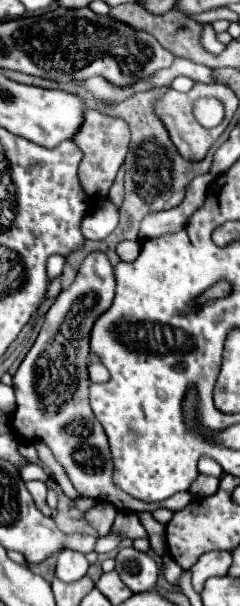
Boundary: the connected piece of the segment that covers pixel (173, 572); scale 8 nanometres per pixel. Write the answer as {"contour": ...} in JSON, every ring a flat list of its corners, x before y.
{"contour":[[165,554,163,556,163,562,167,564,167,570,165,570,165,578,169,580,169,584,171,586,179,586,179,578,181,578,181,574,183,574,183,570,169,558,169,554]]}

